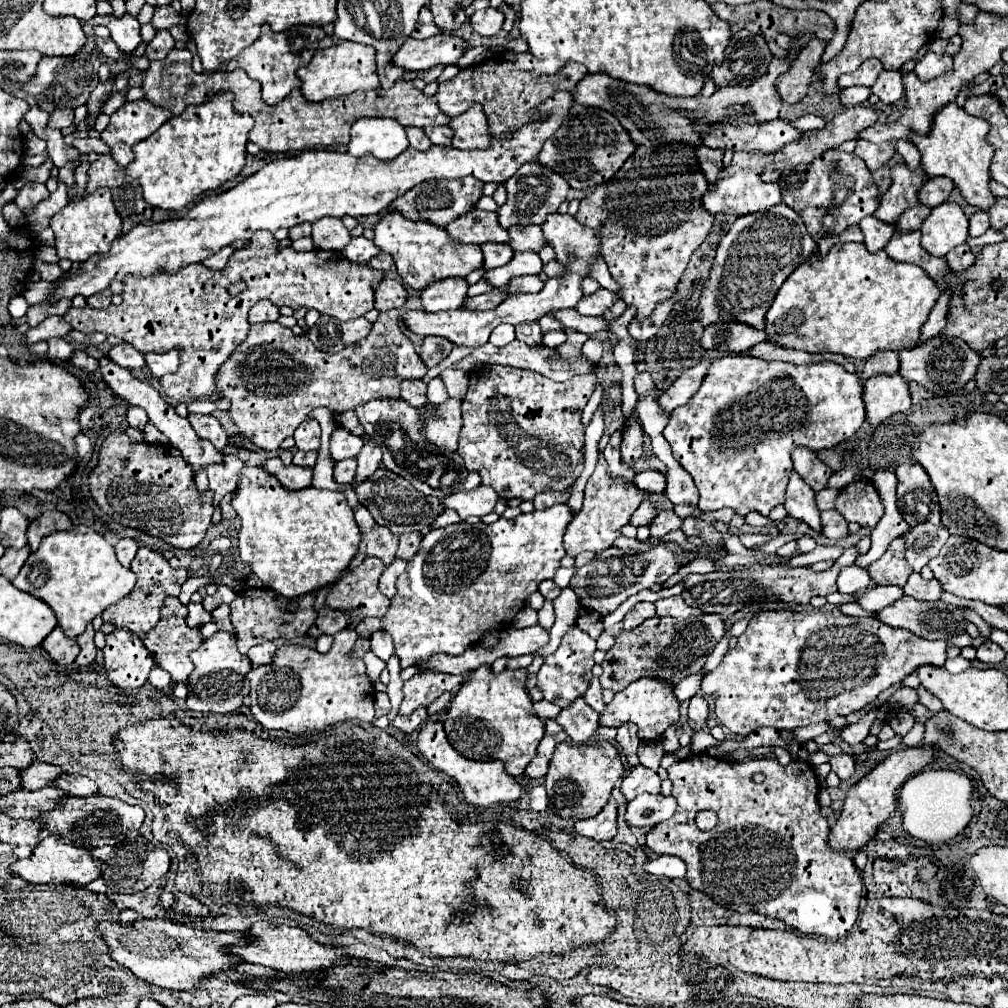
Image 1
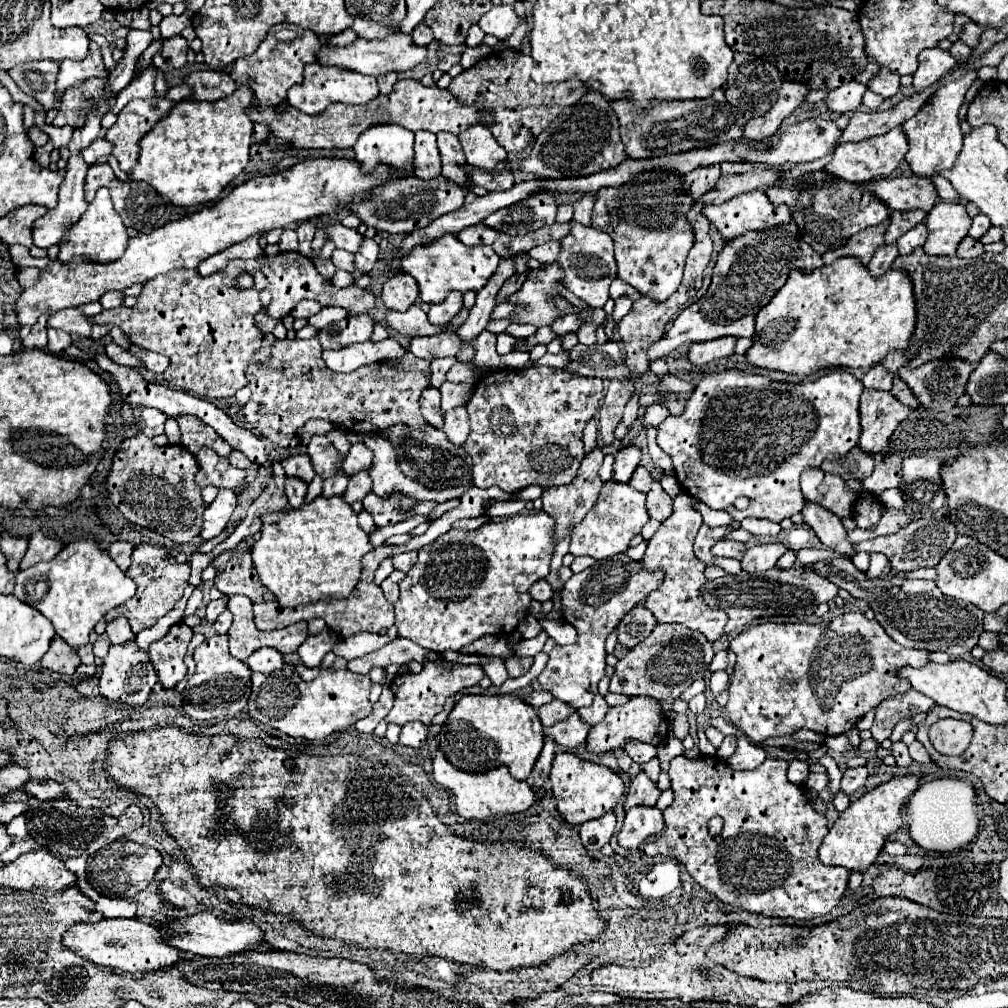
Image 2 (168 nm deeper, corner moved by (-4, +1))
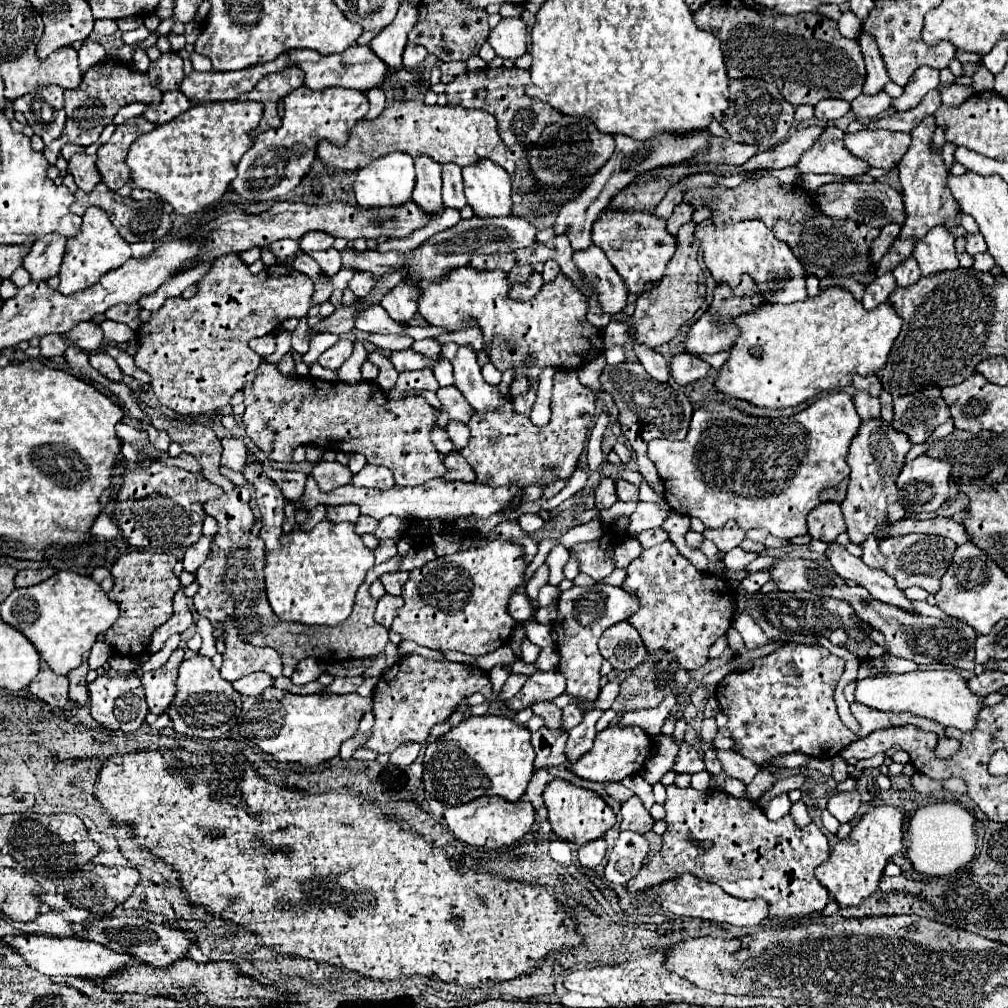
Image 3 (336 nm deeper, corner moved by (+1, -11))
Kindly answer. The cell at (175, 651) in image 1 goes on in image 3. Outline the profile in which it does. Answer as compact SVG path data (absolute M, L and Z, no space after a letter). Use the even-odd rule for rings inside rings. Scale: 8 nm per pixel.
M177 648L161 668L141 676L141 684L143 684L143 690L145 690L145 700L147 700L147 706L149 706L151 714L159 716L169 708L169 704L171 704L171 700L177 692L175 680L177 680L177 668L183 660L183 654L185 652L181 648Z

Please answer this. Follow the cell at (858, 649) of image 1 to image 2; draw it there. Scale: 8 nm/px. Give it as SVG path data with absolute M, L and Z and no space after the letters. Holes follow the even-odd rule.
M846 612L818 624L764 622L750 626L730 640L730 650L736 654L736 666L730 680L726 716L752 742L764 742L772 736L786 736L798 728L820 734L844 734L884 698L910 690L910 682L900 678L898 670L904 666L922 668L930 662L932 654L928 650L900 646L876 620L868 620L862 612Z

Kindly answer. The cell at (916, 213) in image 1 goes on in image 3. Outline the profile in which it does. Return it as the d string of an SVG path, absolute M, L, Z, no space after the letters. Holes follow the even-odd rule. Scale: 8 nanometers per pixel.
M909 258L909 260L905 260L905 264L901 264L901 268L893 270L893 276L895 276L897 286L907 288L907 286L915 284L921 278L921 272L917 268L917 262L913 258Z

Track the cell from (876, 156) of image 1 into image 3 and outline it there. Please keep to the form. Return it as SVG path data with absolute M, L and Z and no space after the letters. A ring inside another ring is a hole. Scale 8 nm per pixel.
M861 130L845 134L845 148L867 160L873 168L891 168L903 158L911 144L911 134L889 130Z

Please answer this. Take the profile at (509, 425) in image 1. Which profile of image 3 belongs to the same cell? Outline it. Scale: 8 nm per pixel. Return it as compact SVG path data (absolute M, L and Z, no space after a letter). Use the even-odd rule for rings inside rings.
M557 370L555 380L553 380L553 398L551 398L551 408L553 416L551 422L545 428L537 428L527 416L521 416L513 412L511 402L501 408L501 412L475 412L473 418L469 420L469 430L471 438L469 444L459 450L461 456L469 462L469 466L477 472L477 482L481 484L493 484L493 488L501 484L553 484L559 478L571 478L571 474L577 468L579 454L583 452L583 446L587 442L589 434L589 424L595 416L595 396L591 390L587 390L579 378L577 370Z

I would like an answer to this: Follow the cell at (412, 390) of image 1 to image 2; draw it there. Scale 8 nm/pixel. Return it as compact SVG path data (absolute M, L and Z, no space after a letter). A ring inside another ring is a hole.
M428 386L422 396L420 396L420 410L426 422L430 422L430 426L440 428L442 426L442 410L440 410L440 392L432 386Z

